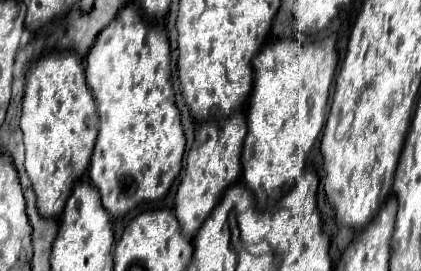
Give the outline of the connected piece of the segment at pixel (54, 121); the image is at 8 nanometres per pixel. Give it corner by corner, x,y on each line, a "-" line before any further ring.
66,50
64,54
48,54
32,62
26,70
26,90
22,100
22,118
20,128
24,132
24,144
26,144
26,172
32,182
32,190
36,194
36,206
42,218
60,218
64,204
74,188
74,184
82,178
82,174
90,166
90,158
96,146
98,138
98,112
96,102
92,98
92,92
86,84
84,76
84,64
72,50

